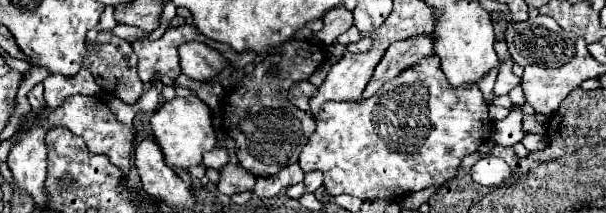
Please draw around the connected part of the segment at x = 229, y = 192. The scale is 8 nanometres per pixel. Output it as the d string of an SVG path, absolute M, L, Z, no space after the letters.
M229 162L221 168L221 180L217 184L219 192L225 196L233 196L237 192L253 192L257 178L247 172L245 168L239 168L239 164Z

